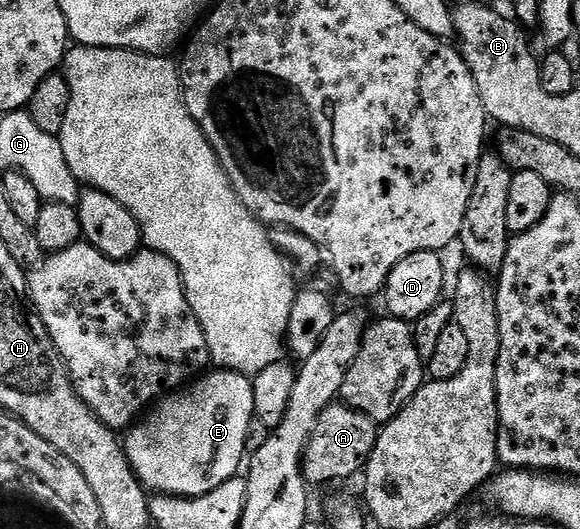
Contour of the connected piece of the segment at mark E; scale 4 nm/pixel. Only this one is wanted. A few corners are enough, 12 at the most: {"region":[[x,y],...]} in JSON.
{"region":[[219,369],[125,433],[139,482],[200,497],[236,476],[251,382]]}

